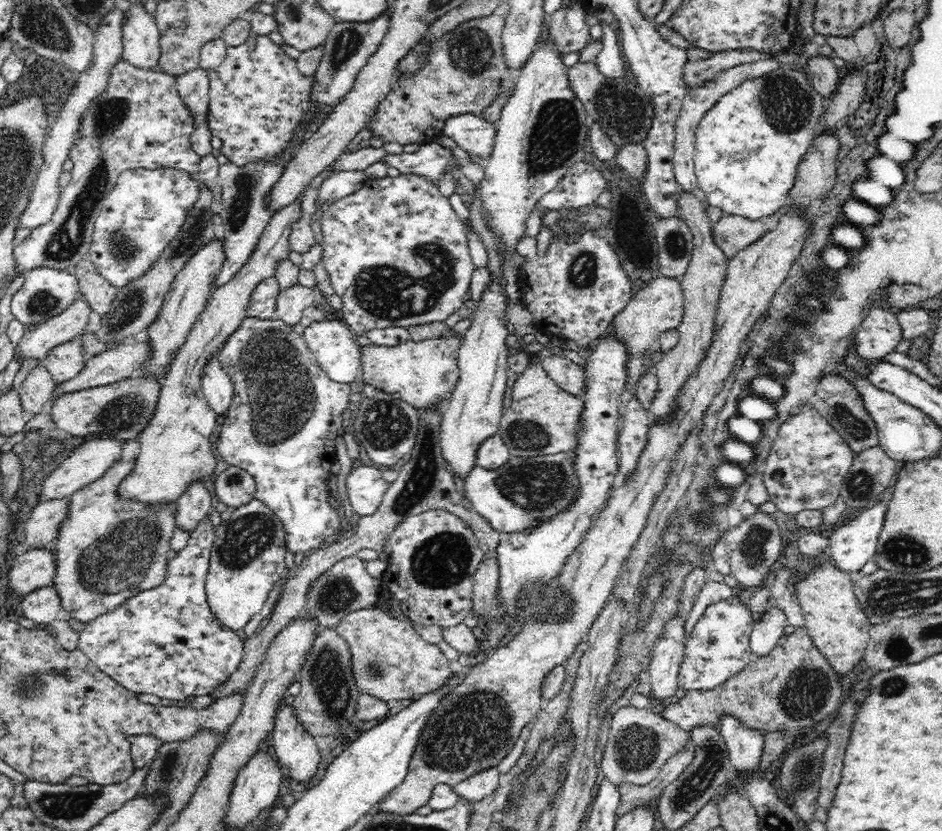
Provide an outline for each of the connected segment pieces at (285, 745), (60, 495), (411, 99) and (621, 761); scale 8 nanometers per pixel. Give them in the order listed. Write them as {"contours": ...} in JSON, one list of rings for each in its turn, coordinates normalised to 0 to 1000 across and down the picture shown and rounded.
{"contours":[[[[301,846],[295,852],[293,871],[287,887],[292,912],[309,939],[329,943],[340,919],[340,903],[333,886],[327,883],[312,859],[311,850]]],[[[103,527],[93,531],[93,534],[85,537],[83,542],[79,542],[79,546],[74,551],[70,551],[45,582],[45,592],[39,603],[72,600],[79,592],[85,591],[96,580],[104,578],[116,564],[118,560],[127,551],[130,546],[130,534],[132,529],[122,529],[119,527]]],[[[529,17],[495,24],[456,53],[451,81],[433,94],[419,95],[411,118],[404,123],[389,154],[408,172],[452,174],[470,164],[472,150],[482,140],[500,136],[511,140],[524,120],[544,106],[542,83],[535,75],[533,35],[536,24]]],[[[663,850],[655,852],[641,881],[639,892],[642,894],[637,927],[643,937],[653,945],[673,942],[685,945],[694,939],[703,921],[719,905],[726,900],[732,889],[732,881],[721,876],[700,862],[690,853]]]]}

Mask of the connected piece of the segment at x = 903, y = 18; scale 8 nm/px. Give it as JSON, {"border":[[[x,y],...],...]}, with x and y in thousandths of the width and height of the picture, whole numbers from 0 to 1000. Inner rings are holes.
{"border":[[[958,10],[948,12],[945,17],[938,19],[935,25],[939,47],[945,55],[951,59],[956,59],[966,51],[971,29],[970,14],[964,14]]]}

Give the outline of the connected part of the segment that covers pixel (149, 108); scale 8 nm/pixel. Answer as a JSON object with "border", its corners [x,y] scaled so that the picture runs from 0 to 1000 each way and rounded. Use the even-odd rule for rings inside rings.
{"border":[[[127,70],[117,84],[115,103],[107,116],[90,136],[87,146],[86,171],[73,184],[73,191],[79,196],[76,217],[65,226],[65,239],[62,250],[52,268],[36,274],[31,286],[21,291],[18,297],[18,335],[20,331],[40,321],[51,321],[72,325],[87,312],[93,309],[99,294],[100,270],[111,238],[119,231],[123,214],[137,203],[185,202],[208,211],[211,205],[213,188],[203,178],[203,162],[208,143],[193,124],[188,110],[188,93],[176,87],[152,85],[140,79],[134,71]]]}

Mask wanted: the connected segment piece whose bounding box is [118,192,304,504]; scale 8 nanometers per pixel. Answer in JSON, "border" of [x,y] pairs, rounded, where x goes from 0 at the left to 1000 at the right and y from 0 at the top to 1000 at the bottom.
{"border":[[[323,231],[318,232],[316,237],[313,238],[312,242],[306,243],[298,252],[291,253],[291,258],[287,261],[287,265],[283,266],[282,274],[279,276],[278,284],[275,285],[274,294],[271,295],[270,303],[266,304],[265,310],[261,314],[261,318],[257,319],[257,323],[253,324],[253,327],[249,329],[247,333],[240,341],[234,345],[229,345],[221,357],[220,367],[215,372],[215,374],[209,380],[209,384],[206,386],[197,409],[194,410],[193,416],[185,424],[185,428],[179,438],[179,443],[177,449],[175,450],[175,455],[173,456],[172,472],[169,474],[168,484],[167,484],[167,493],[163,496],[162,504],[159,505],[158,513],[154,515],[153,519],[149,522],[149,528],[146,532],[149,534],[149,545],[145,549],[144,561],[142,561],[141,567],[138,568],[136,573],[130,580],[127,580],[127,585],[125,585],[125,596],[130,599],[140,600],[144,603],[149,603],[151,605],[172,605],[172,604],[180,604],[185,603],[197,590],[199,584],[201,584],[205,579],[214,579],[217,580],[221,573],[223,573],[227,568],[227,563],[229,563],[229,557],[231,552],[227,549],[227,544],[225,544],[225,537],[223,537],[223,529],[225,529],[225,520],[227,520],[227,513],[229,513],[229,501],[230,498],[224,493],[221,489],[219,478],[217,478],[217,473],[214,472],[214,457],[217,456],[218,442],[221,440],[222,433],[227,428],[230,428],[231,424],[235,422],[235,419],[238,416],[240,409],[244,407],[244,403],[247,403],[248,400],[256,394],[257,386],[262,381],[262,373],[266,359],[266,354],[269,349],[278,339],[280,336],[286,336],[287,333],[291,333],[291,327],[294,326],[294,321],[296,316],[300,313],[306,312],[306,307],[309,303],[309,297],[307,294],[307,285],[309,282],[309,277],[311,271],[320,264],[321,260],[321,249],[320,249],[320,236],[323,235]]]}

